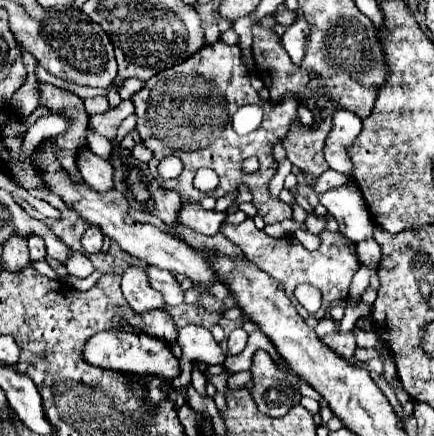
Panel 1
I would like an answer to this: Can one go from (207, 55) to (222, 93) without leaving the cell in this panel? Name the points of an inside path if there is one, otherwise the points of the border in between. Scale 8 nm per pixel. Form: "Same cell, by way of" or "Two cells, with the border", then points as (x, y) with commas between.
Same cell, by way of (222, 73)

